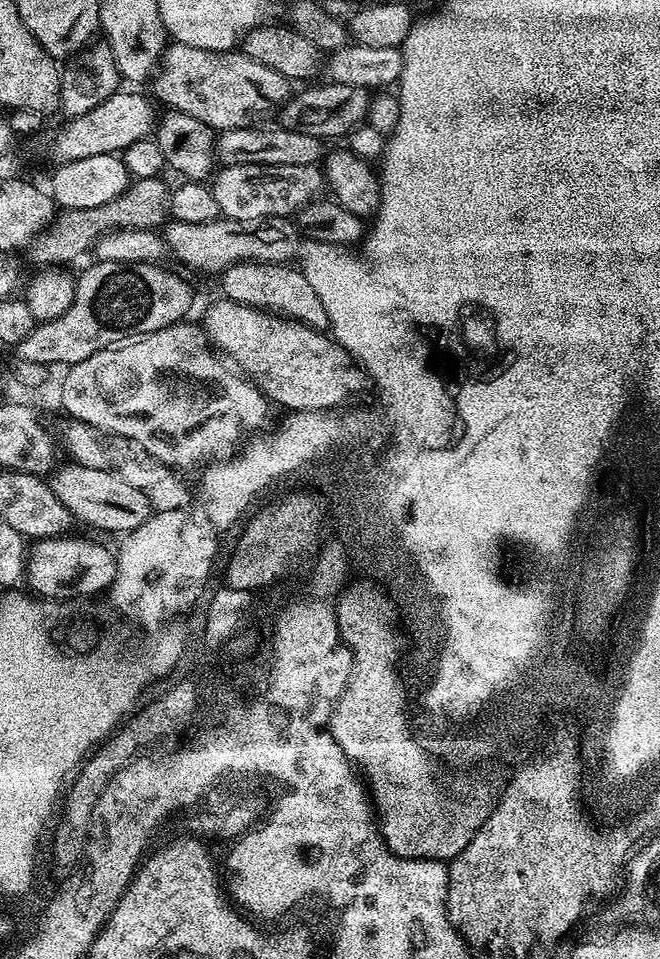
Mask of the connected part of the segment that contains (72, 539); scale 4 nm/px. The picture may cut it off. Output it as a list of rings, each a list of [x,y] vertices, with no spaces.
[[[65,534],[31,541],[26,552],[26,584],[37,597],[58,601],[79,601],[107,593],[116,576],[117,553],[104,544]]]

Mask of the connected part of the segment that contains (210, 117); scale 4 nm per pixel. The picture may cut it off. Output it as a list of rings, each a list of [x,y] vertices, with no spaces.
[[[175,42],[165,47],[154,72],[155,80],[155,99],[160,99],[165,109],[190,114],[190,118],[206,122],[217,133],[249,127],[259,112],[283,105],[290,95],[288,78],[256,62],[242,50],[215,52]]]

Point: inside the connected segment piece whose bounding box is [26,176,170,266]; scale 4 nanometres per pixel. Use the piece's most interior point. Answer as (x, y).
(144, 204)

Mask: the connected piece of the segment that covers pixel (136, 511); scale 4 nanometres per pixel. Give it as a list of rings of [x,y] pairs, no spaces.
[[[64,462],[51,473],[50,485],[62,506],[72,515],[73,521],[101,528],[104,532],[127,534],[138,526],[147,524],[154,512],[154,505],[146,492],[135,489],[124,477],[110,470],[94,470],[75,462]]]

